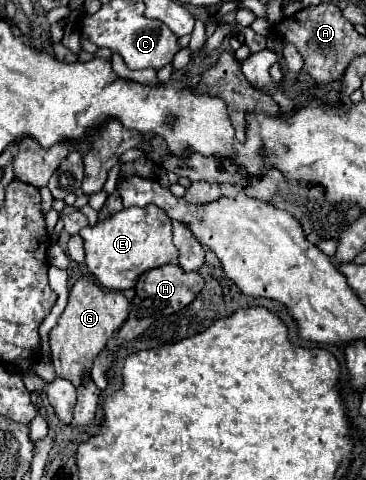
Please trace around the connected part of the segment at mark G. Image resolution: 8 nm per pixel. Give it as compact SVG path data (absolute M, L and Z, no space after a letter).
M83 272L81 278L69 290L69 302L63 314L59 316L55 328L49 332L49 348L51 362L59 378L71 380L75 386L81 384L83 376L89 372L93 358L105 348L107 338L115 332L115 328L123 326L129 314L129 302L121 292L103 290L95 284L89 272Z

